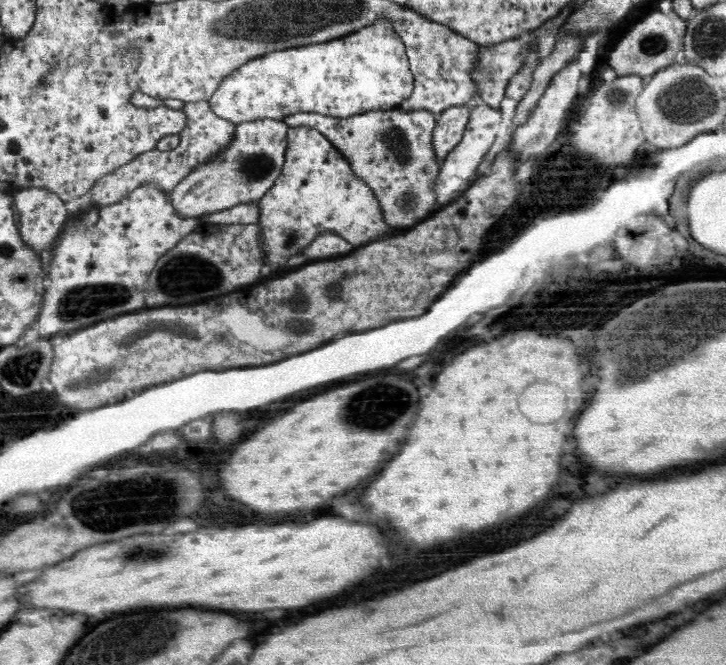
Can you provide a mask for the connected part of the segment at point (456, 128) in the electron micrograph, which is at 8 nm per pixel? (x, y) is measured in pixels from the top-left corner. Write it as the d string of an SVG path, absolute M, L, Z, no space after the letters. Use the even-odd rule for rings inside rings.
M450 106L438 114L433 130L433 147L438 163L442 164L448 153L461 141L470 113L466 106Z

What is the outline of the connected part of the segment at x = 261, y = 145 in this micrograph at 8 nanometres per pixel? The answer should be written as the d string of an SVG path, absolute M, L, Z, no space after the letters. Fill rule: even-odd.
M274 119L238 123L238 136L234 138L234 144L230 144L218 160L212 159L210 164L202 163L198 172L190 172L169 192L175 214L182 219L198 219L202 215L262 198L281 175L289 127L283 120Z

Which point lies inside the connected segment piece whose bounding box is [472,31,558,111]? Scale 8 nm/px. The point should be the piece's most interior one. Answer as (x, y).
(497, 64)

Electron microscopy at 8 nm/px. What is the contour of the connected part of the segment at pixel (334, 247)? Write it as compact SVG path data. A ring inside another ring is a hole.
M324 232L316 236L310 246L304 248L304 252L296 260L296 263L311 262L315 260L327 260L349 254L356 249L356 246L344 240L336 232Z

